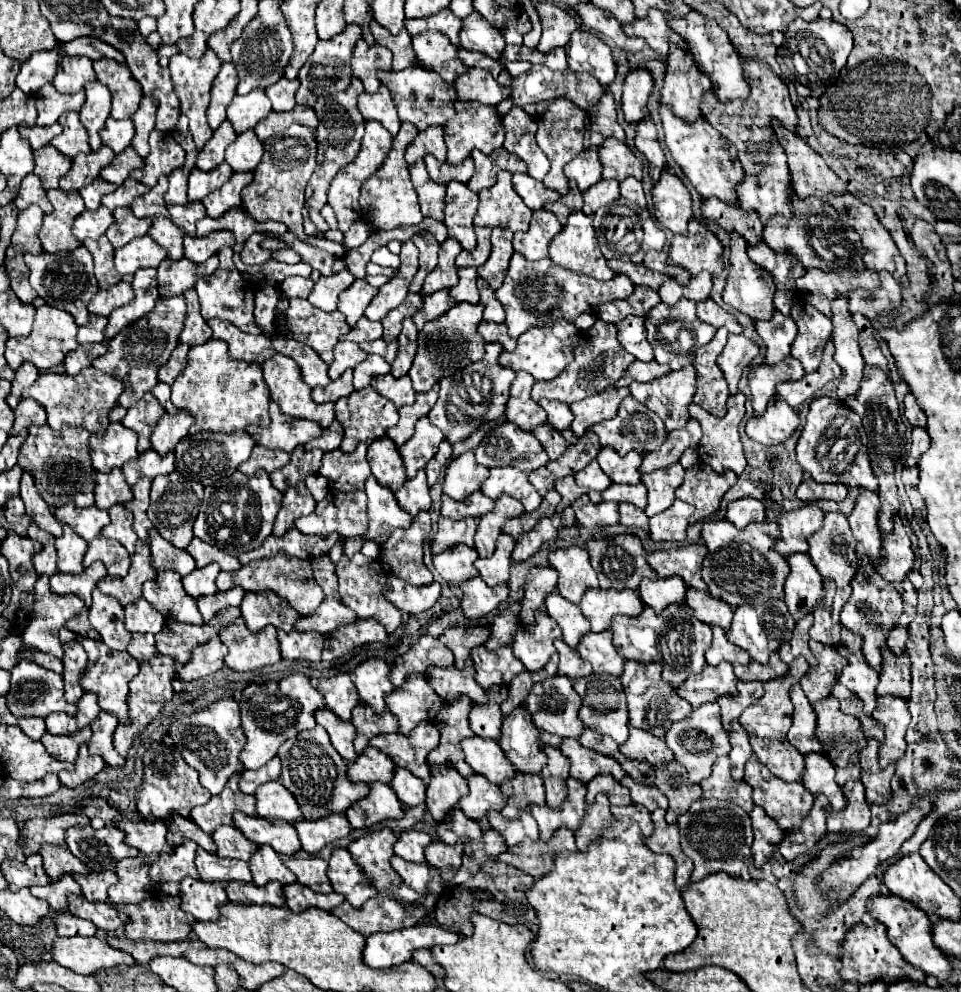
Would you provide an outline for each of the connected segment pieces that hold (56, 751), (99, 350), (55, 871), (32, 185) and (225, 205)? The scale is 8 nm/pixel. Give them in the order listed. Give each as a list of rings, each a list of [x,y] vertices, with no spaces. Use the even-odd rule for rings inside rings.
[[[84,728],[72,736],[54,736],[50,732],[46,732],[42,736],[42,744],[44,748],[48,750],[48,754],[54,758],[54,760],[60,760],[60,762],[76,762],[78,758],[78,748],[80,744],[88,744],[92,738],[92,730],[90,728]]]
[[[104,342],[102,344],[94,344],[94,346],[78,346],[78,350],[72,350],[70,354],[66,354],[66,360],[64,360],[66,374],[74,376],[82,368],[92,366],[92,360],[100,358],[102,354],[106,354],[106,350],[108,350],[108,346]]]
[[[44,846],[40,850],[44,858],[44,870],[46,874],[54,880],[60,878],[62,874],[88,874],[90,870],[86,864],[82,864],[70,850],[58,848],[58,846]]]
[[[28,174],[28,176],[22,180],[20,192],[18,192],[14,204],[16,204],[18,210],[28,208],[30,204],[40,206],[40,208],[44,210],[44,214],[50,214],[50,210],[52,210],[50,202],[46,200],[46,192],[44,192],[44,188],[42,188],[42,184],[40,184],[40,178],[34,176],[34,174]]]
[[[234,172],[230,176],[230,180],[216,190],[214,194],[208,194],[202,204],[206,208],[206,216],[210,218],[220,218],[224,212],[228,212],[230,208],[236,208],[242,204],[240,200],[240,192],[242,188],[252,180],[252,172]]]

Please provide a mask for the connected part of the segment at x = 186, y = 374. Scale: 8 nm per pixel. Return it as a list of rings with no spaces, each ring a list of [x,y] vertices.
[[[210,338],[208,342],[200,346],[192,346],[188,352],[188,366],[186,370],[176,378],[172,384],[172,402],[180,410],[188,410],[188,414],[194,416],[194,428],[196,430],[208,430],[208,432],[224,432],[232,434],[236,430],[246,432],[248,426],[270,426],[268,406],[270,396],[266,390],[266,382],[262,378],[262,368],[250,362],[238,362],[228,356],[228,346],[222,340]]]

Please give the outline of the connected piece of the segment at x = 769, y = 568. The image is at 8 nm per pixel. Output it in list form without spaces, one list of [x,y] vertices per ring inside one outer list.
[[[728,520],[706,522],[702,528],[702,538],[704,544],[708,546],[708,554],[704,558],[702,578],[708,584],[710,594],[714,594],[714,598],[724,600],[732,608],[742,604],[758,606],[758,602],[780,598],[790,568],[786,558],[782,558],[774,550],[776,536],[778,536],[778,524],[766,520],[752,522],[742,530]]]

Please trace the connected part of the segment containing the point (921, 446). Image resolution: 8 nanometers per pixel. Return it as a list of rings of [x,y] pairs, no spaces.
[[[914,428],[912,430],[912,448],[910,448],[910,458],[904,462],[904,466],[914,466],[918,462],[918,456],[922,456],[928,450],[930,436],[924,428]]]

